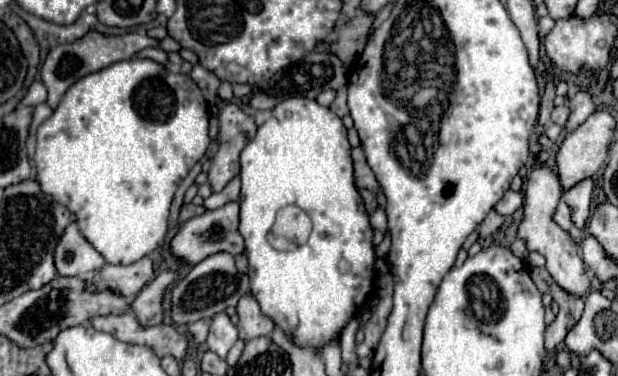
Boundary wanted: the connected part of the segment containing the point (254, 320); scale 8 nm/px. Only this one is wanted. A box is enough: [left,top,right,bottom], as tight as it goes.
[237,297,275,341]

